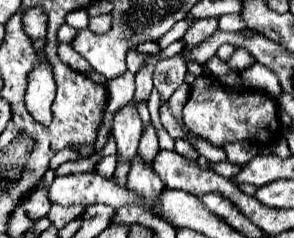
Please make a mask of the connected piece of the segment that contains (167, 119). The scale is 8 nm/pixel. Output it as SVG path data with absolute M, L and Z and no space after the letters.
M161 103L161 107L159 107L159 117L161 117L161 125L165 127L170 136L174 139L186 139L192 143L193 137L187 135L183 130L183 127L177 123L177 119L173 117L173 113L169 111L169 105L165 103Z

